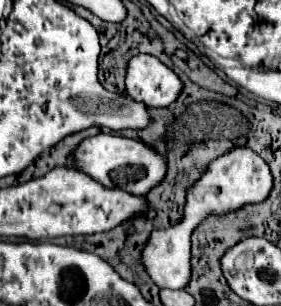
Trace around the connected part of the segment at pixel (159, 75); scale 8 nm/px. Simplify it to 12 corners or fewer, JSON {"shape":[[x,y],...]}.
{"shape":[[149,54],[131,58],[133,100],[165,108],[183,92],[179,76]]}

